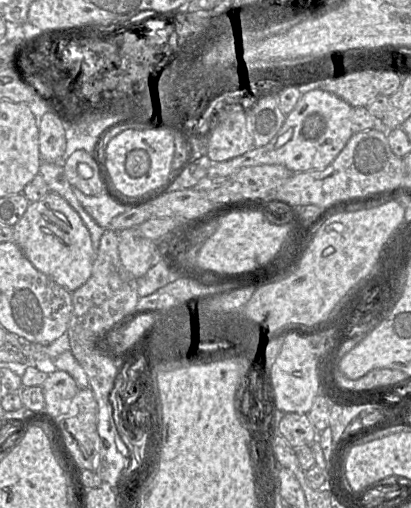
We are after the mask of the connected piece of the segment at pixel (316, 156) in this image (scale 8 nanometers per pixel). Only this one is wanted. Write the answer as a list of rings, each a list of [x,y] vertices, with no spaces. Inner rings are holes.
[[[321,89],[304,91],[294,109],[273,139],[262,147],[253,147],[241,156],[213,162],[207,171],[209,179],[227,179],[241,169],[258,165],[282,165],[291,172],[323,170],[343,150],[351,136],[352,107],[336,95]]]

